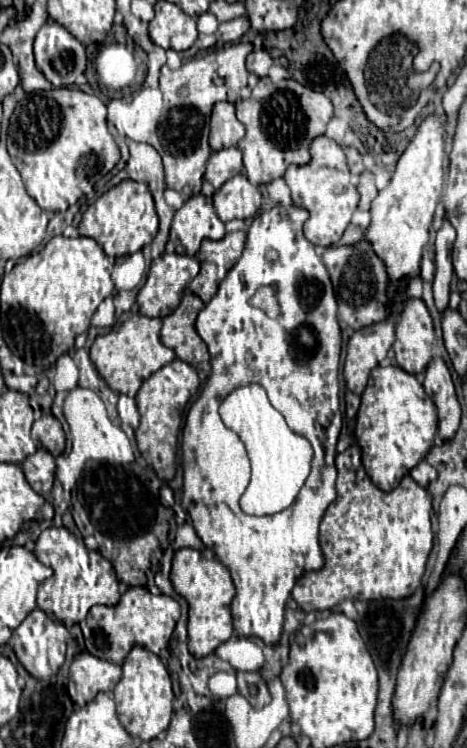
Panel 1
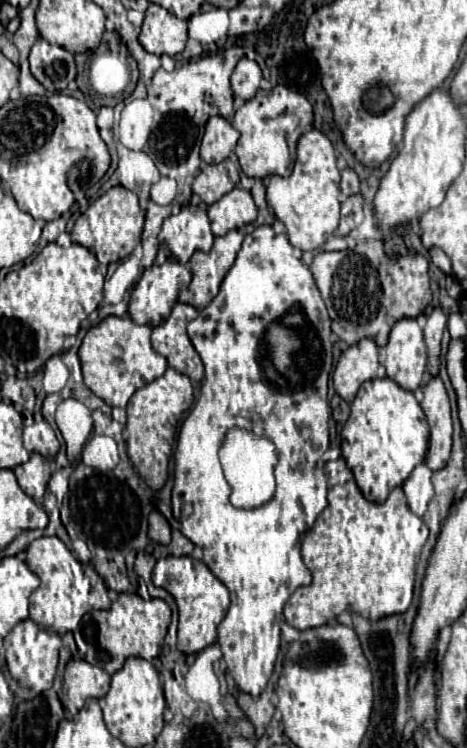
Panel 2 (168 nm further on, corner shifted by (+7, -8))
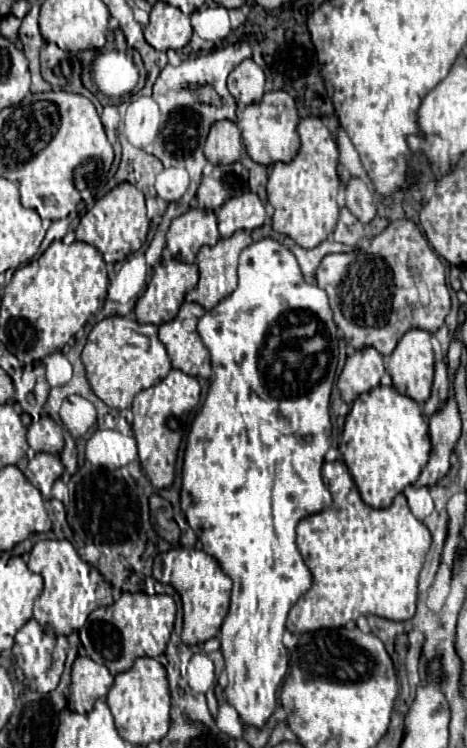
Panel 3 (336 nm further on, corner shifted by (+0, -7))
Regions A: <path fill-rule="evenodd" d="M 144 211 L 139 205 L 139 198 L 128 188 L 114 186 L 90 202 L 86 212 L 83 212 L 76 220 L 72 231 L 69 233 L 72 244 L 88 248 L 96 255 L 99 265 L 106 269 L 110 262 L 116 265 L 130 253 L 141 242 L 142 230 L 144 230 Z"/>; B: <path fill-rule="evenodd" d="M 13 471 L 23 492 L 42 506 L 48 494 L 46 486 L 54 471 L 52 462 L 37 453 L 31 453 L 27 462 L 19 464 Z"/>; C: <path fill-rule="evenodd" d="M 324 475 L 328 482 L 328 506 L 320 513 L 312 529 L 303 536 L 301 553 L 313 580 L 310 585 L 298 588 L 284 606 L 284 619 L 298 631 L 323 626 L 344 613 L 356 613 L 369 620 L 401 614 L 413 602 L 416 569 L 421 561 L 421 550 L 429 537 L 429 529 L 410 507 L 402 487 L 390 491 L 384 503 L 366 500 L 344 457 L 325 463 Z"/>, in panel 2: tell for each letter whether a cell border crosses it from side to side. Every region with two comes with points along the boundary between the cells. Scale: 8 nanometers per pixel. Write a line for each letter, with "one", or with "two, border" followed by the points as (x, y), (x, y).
A: one
B: one
C: one

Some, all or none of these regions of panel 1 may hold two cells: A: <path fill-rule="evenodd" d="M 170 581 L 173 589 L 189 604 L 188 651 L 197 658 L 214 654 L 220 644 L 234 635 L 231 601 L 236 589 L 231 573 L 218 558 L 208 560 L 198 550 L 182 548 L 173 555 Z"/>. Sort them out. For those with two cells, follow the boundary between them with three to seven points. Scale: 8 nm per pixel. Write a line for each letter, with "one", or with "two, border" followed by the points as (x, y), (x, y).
A: one

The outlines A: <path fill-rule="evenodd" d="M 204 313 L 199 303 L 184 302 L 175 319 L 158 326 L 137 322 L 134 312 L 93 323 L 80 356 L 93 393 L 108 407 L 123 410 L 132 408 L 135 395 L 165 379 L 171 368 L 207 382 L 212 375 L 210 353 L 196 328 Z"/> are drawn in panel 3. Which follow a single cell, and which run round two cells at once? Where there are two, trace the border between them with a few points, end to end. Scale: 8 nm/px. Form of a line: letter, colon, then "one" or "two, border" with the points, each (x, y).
A: two, border (158, 326), (158, 339), (164, 346), (172, 367)

